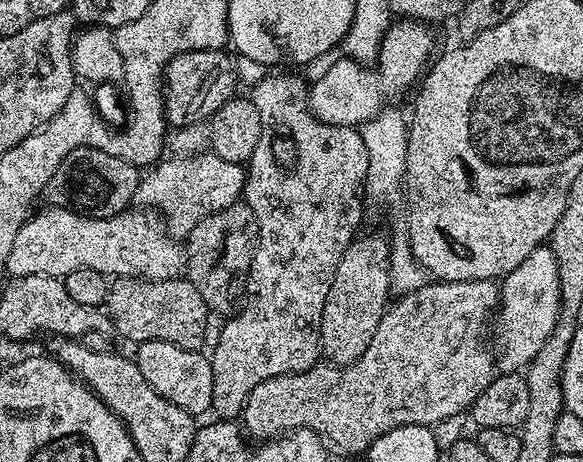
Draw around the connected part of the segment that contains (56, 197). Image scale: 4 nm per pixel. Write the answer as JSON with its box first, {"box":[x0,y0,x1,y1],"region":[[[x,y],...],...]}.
{"box":[42,148,141,218],"region":[[[79,148],[62,158],[62,166],[58,166],[50,182],[46,182],[42,196],[45,201],[48,199],[51,207],[80,212],[83,216],[106,218],[125,211],[136,200],[136,187],[141,179],[135,164],[114,158],[114,154],[102,150]]]}

